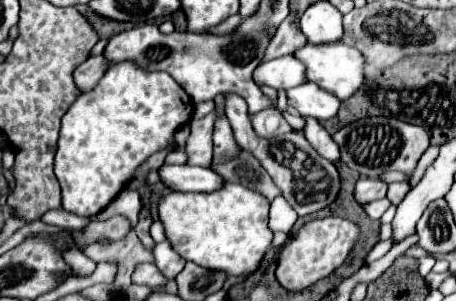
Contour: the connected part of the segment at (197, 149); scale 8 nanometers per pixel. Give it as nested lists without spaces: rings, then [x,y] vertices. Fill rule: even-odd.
[[[213,109],[207,117],[191,121],[191,135],[187,139],[187,155],[191,165],[209,165],[213,159],[213,125],[217,121],[217,111]]]

